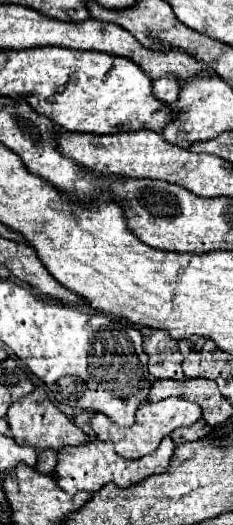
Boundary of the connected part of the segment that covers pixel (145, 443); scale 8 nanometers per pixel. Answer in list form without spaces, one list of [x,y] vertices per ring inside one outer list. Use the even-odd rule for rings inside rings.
[[[168,397],[164,401],[156,401],[156,403],[146,403],[140,407],[140,411],[136,413],[136,423],[128,429],[118,427],[114,421],[110,421],[106,415],[96,413],[92,417],[92,429],[96,431],[96,437],[102,441],[112,441],[116,447],[116,453],[122,455],[124,459],[140,459],[144,455],[150,455],[160,441],[170,435],[174,429],[178,427],[186,427],[186,425],[194,425],[198,419],[202,417],[202,409],[198,407],[198,403],[190,403],[188,399],[176,399],[176,397]]]

